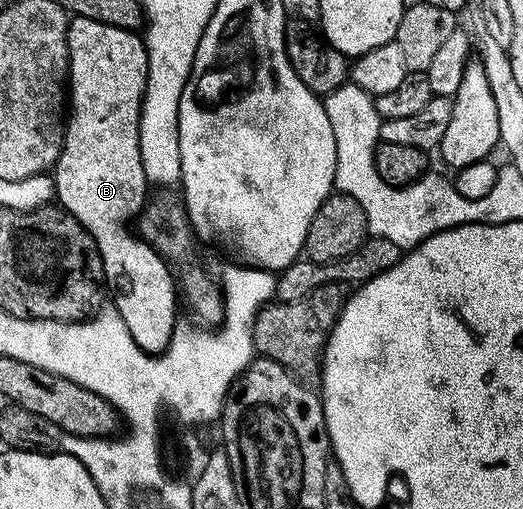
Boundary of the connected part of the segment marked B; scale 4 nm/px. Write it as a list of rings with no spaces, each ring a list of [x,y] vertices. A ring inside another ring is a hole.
[[[73,16],[69,21],[69,82],[67,85],[67,119],[65,122],[65,141],[63,142],[63,150],[57,159],[57,167],[52,169],[53,190],[55,200],[60,207],[74,216],[75,219],[91,234],[95,242],[99,254],[101,255],[101,275],[103,277],[104,287],[107,292],[113,295],[111,300],[112,307],[116,308],[118,314],[121,315],[121,326],[127,330],[127,334],[131,334],[134,348],[139,349],[141,353],[160,354],[165,351],[168,343],[171,342],[172,334],[179,323],[177,317],[177,304],[179,308],[179,284],[173,281],[174,269],[170,267],[164,256],[158,254],[153,249],[152,244],[138,235],[136,231],[129,229],[129,223],[134,223],[135,218],[140,217],[143,209],[146,207],[145,191],[151,184],[150,177],[145,175],[145,167],[143,166],[143,158],[139,150],[139,126],[141,125],[141,103],[145,97],[145,87],[147,86],[147,70],[149,69],[148,59],[141,60],[121,60],[121,56],[116,52],[116,48],[120,46],[123,32],[111,25],[105,25],[101,21],[95,21],[91,18],[83,16]]]

